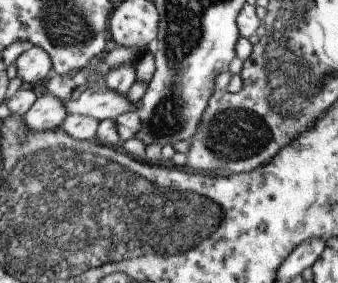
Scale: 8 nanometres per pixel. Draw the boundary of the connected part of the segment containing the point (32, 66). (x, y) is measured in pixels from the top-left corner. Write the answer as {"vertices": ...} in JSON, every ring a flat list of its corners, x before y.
{"vertices":[[30,47,25,50,16,60,17,77,22,82,36,84,44,80,53,71,53,64,49,57,49,52,38,48]]}

